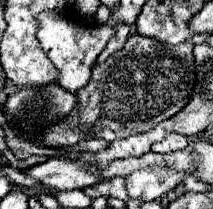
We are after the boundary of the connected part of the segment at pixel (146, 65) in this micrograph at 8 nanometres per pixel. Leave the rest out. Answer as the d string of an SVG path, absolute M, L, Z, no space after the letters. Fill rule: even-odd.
M131 32L127 44L121 52L107 58L105 64L93 68L93 76L87 86L83 86L79 96L79 108L69 120L53 124L45 130L43 146L75 146L85 140L85 134L103 130L109 126L113 132L147 132L159 122L175 116L191 98L195 64L193 64L193 44L183 42L177 46L167 46L159 40ZM89 104L89 110L85 110Z

